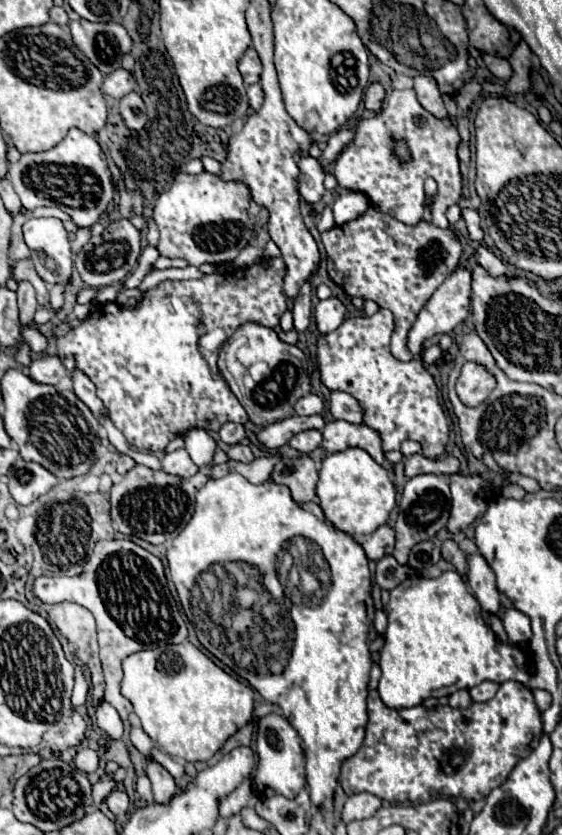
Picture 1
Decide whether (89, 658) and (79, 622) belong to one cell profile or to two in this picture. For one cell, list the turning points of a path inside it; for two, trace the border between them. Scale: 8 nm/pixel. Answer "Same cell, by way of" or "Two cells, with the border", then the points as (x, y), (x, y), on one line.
Same cell, by way of (77, 640)

